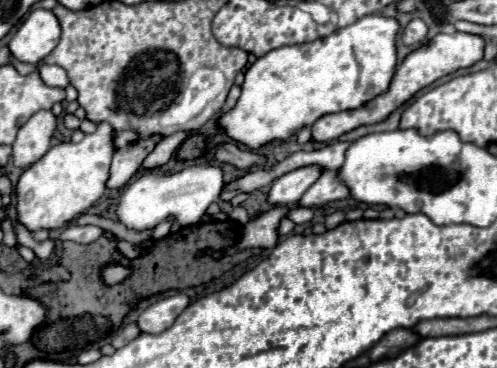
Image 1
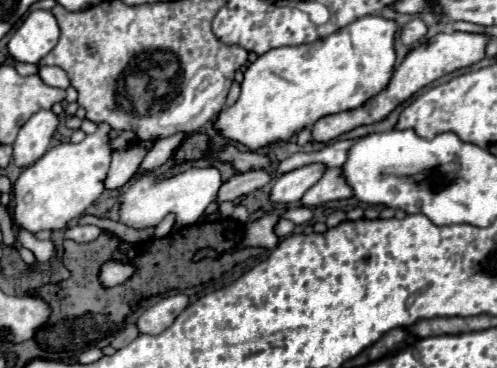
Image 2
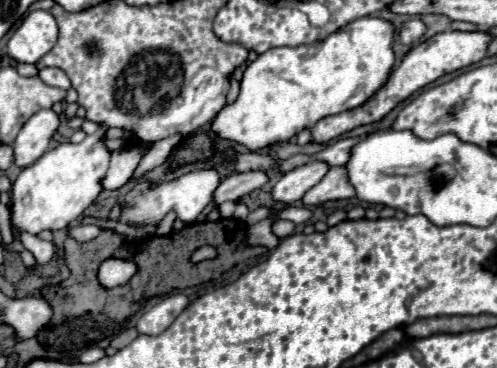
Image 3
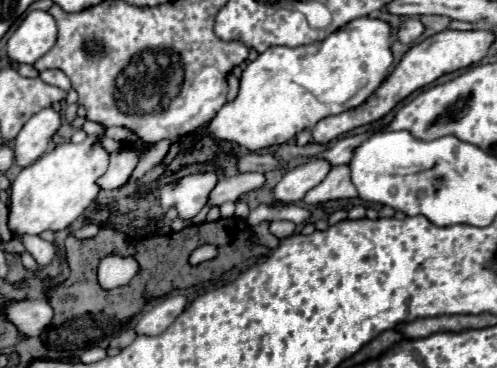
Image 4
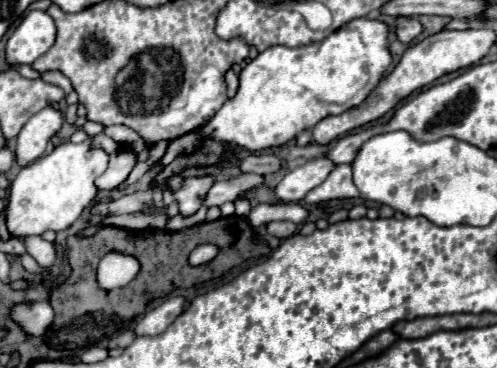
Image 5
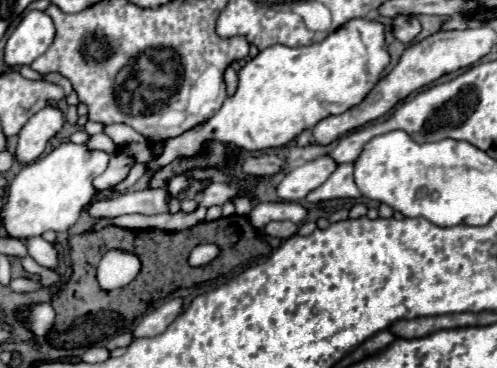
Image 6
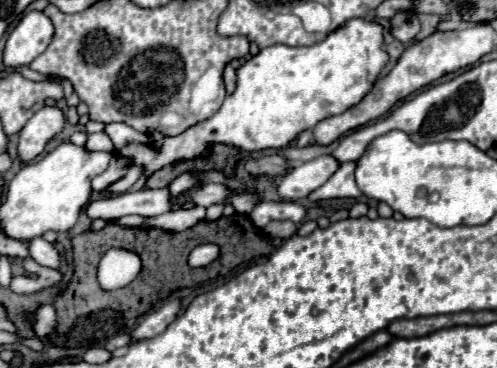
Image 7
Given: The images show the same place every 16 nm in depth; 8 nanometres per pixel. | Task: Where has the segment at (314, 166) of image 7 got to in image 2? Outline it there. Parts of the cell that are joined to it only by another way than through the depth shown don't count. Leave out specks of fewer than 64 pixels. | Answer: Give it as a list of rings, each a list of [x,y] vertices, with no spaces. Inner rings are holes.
[[[306,164],[292,172],[286,172],[280,176],[280,180],[272,186],[270,198],[278,204],[294,204],[300,202],[304,192],[310,190],[326,172],[328,168],[324,164]]]

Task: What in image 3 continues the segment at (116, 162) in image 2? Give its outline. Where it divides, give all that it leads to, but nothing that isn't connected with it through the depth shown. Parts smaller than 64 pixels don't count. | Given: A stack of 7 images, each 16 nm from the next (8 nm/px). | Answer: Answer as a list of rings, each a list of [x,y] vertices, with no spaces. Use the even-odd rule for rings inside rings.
[[[142,144],[142,148],[138,146],[128,146],[124,150],[118,150],[111,153],[110,168],[104,176],[104,180],[100,180],[104,190],[114,190],[121,188],[130,180],[134,168],[138,166],[142,154],[146,152],[150,144]]]

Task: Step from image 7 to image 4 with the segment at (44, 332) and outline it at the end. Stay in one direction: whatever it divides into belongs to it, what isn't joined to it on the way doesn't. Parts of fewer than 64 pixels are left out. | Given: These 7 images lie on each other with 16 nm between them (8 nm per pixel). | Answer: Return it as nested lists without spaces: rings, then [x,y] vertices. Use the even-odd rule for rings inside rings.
[[[22,300],[8,306],[8,318],[24,336],[40,336],[52,322],[52,306],[46,300]]]

